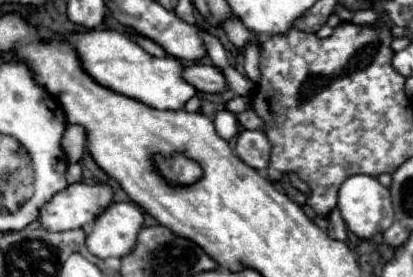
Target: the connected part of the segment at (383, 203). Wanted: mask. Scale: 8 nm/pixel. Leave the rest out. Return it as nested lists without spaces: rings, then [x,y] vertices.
[[[352,175],[342,183],[338,191],[338,209],[346,227],[360,239],[370,239],[376,233],[384,233],[394,221],[390,191],[370,175]]]

